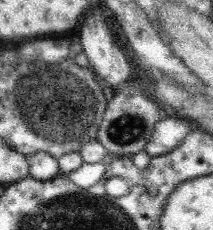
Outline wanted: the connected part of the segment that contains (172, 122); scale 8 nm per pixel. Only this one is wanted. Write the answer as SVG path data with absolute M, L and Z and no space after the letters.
M165 116L154 123L152 132L144 146L144 153L148 157L156 157L174 150L180 146L182 138L193 130L190 122L175 116Z

